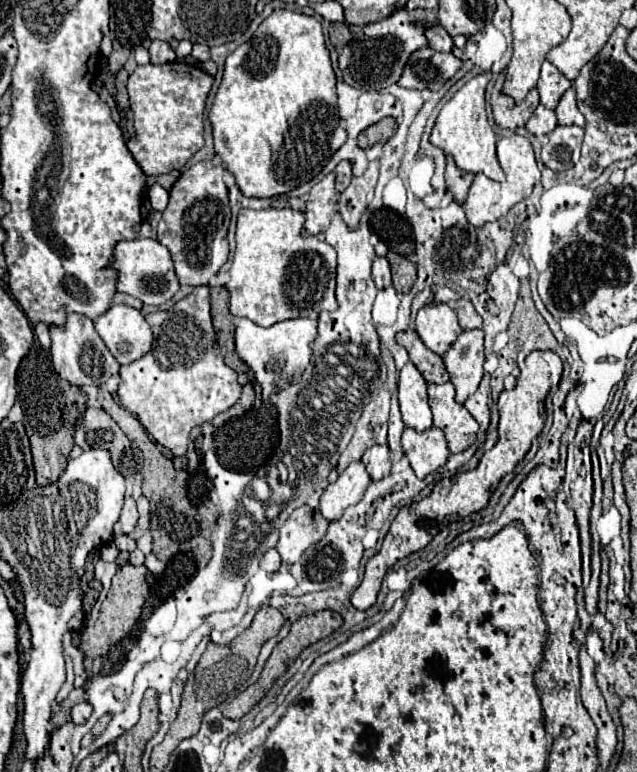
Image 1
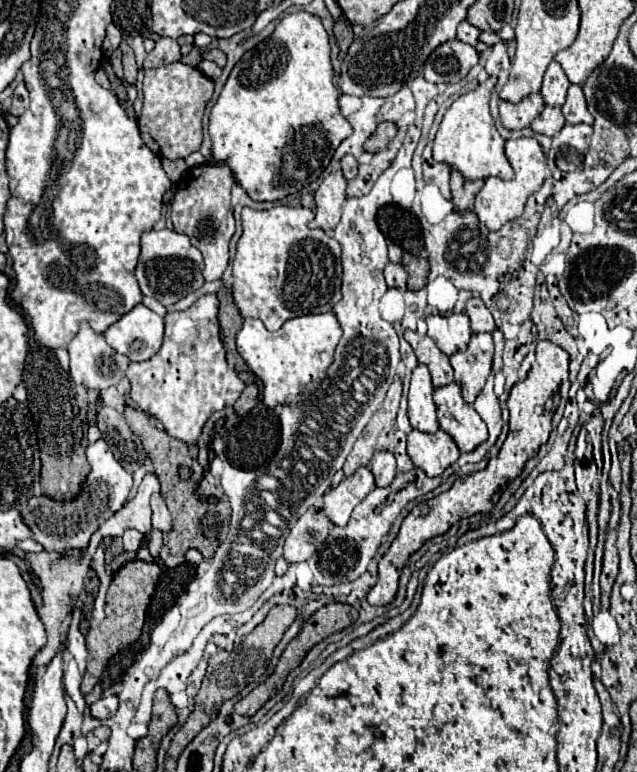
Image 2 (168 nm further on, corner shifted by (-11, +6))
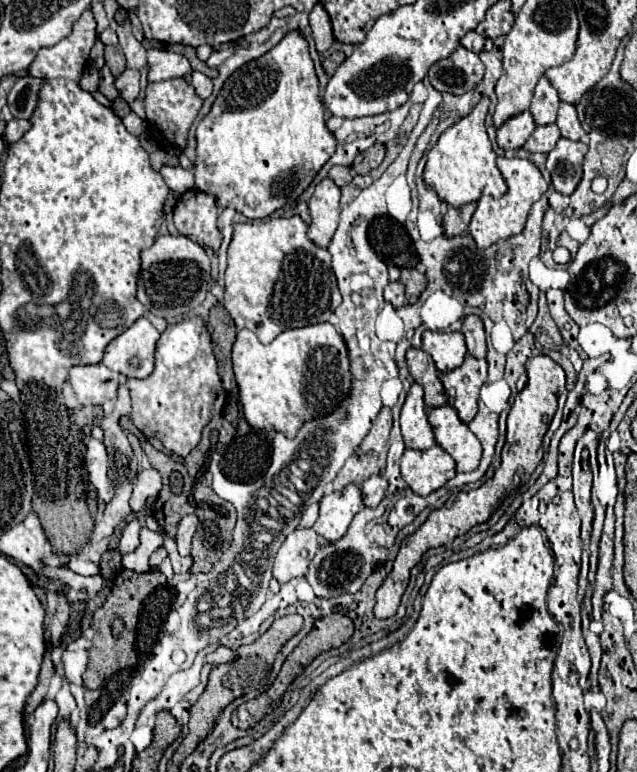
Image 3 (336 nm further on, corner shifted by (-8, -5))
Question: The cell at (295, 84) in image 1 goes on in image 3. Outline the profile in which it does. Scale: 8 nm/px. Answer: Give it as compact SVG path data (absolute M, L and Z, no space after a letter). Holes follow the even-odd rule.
M298 30L288 32L280 44L254 62L238 68L222 86L210 112L196 128L196 190L216 196L222 208L234 208L246 218L266 218L288 202L294 202L328 162L336 140L326 128L324 106L318 98L318 78L308 54L308 42Z

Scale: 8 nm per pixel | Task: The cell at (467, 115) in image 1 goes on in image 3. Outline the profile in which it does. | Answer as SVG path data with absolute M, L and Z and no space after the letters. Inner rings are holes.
M482 98L474 110L460 118L454 126L450 126L434 148L428 152L426 168L424 168L424 184L438 194L438 198L454 208L460 208L468 202L478 202L480 196L494 196L500 198L506 192L506 182L496 168L496 154L488 140L484 118L488 114L488 98Z

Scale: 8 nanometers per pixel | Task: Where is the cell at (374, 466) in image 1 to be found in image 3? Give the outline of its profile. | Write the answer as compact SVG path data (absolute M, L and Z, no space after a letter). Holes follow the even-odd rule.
M370 476L368 480L364 480L360 490L362 490L364 506L376 508L380 504L380 500L384 498L384 494L386 494L386 480L382 476Z

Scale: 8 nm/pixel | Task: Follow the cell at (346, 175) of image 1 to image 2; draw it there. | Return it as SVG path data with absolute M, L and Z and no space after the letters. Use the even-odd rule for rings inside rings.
M345 155L341 159L341 169L343 169L343 175L345 175L347 181L357 177L357 167L359 167L359 163L357 163L357 159L353 155Z

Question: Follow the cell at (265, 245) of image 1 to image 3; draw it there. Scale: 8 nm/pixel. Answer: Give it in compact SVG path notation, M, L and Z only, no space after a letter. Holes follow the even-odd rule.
M300 216L270 218L264 222L236 224L228 246L228 268L224 276L224 308L234 320L236 328L252 330L262 344L270 344L280 332L288 328L302 328L330 320L330 314L342 302L336 286L336 276L330 266L330 252L318 248L308 236L308 226Z

